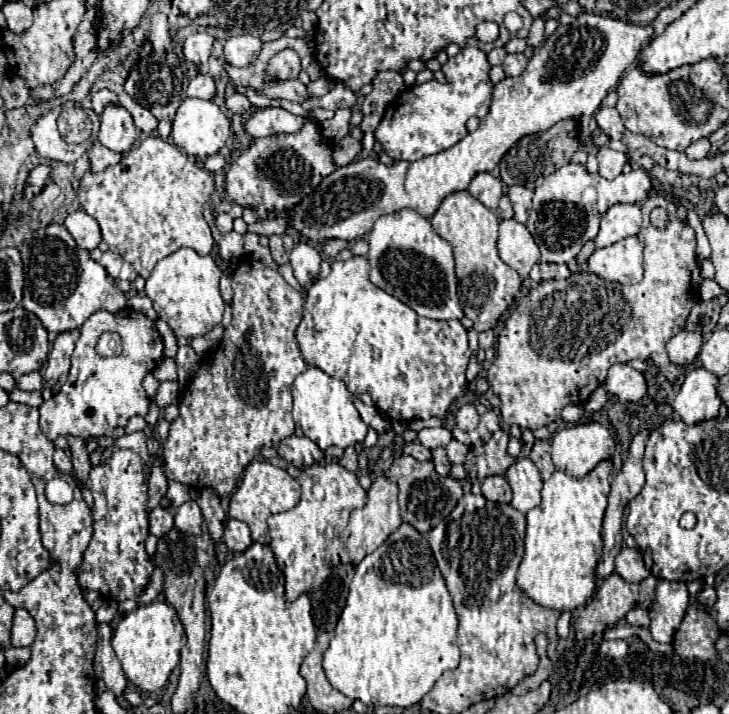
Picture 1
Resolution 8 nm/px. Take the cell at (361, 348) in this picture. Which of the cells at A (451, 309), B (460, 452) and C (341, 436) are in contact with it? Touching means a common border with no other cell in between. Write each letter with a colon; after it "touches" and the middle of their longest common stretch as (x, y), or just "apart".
A: touches (401, 300)
B: apart
C: touches (334, 377)

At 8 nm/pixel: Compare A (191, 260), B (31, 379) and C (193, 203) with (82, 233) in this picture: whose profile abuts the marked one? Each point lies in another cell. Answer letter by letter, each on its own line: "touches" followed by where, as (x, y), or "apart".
A: apart
B: apart
C: touches (95, 220)

